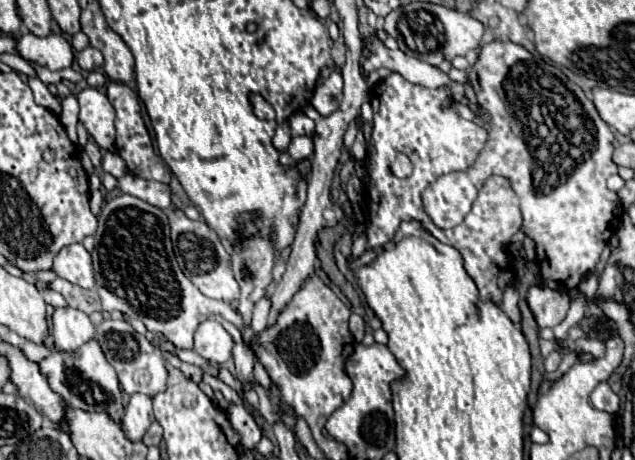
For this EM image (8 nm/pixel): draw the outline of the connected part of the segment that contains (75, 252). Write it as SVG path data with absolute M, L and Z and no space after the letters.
M73 244L63 248L55 258L53 270L59 278L69 280L71 284L77 284L87 290L95 288L91 254L83 248L83 244Z

